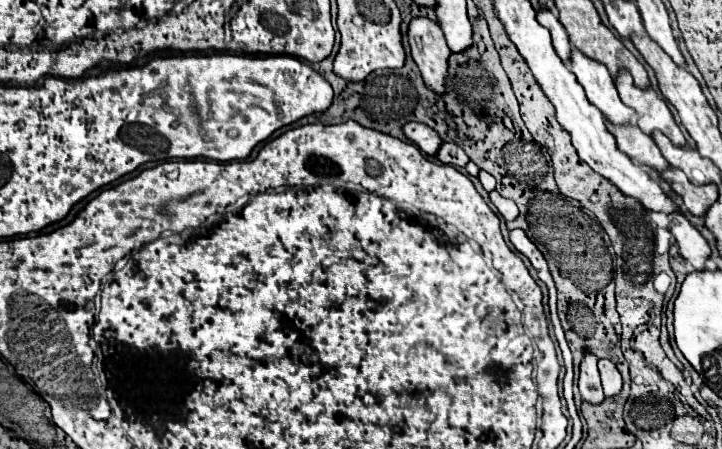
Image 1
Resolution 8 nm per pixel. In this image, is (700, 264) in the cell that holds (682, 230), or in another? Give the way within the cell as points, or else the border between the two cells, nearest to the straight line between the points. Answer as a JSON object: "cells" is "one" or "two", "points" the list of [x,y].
{"cells":"one","points":[[692,247]]}

